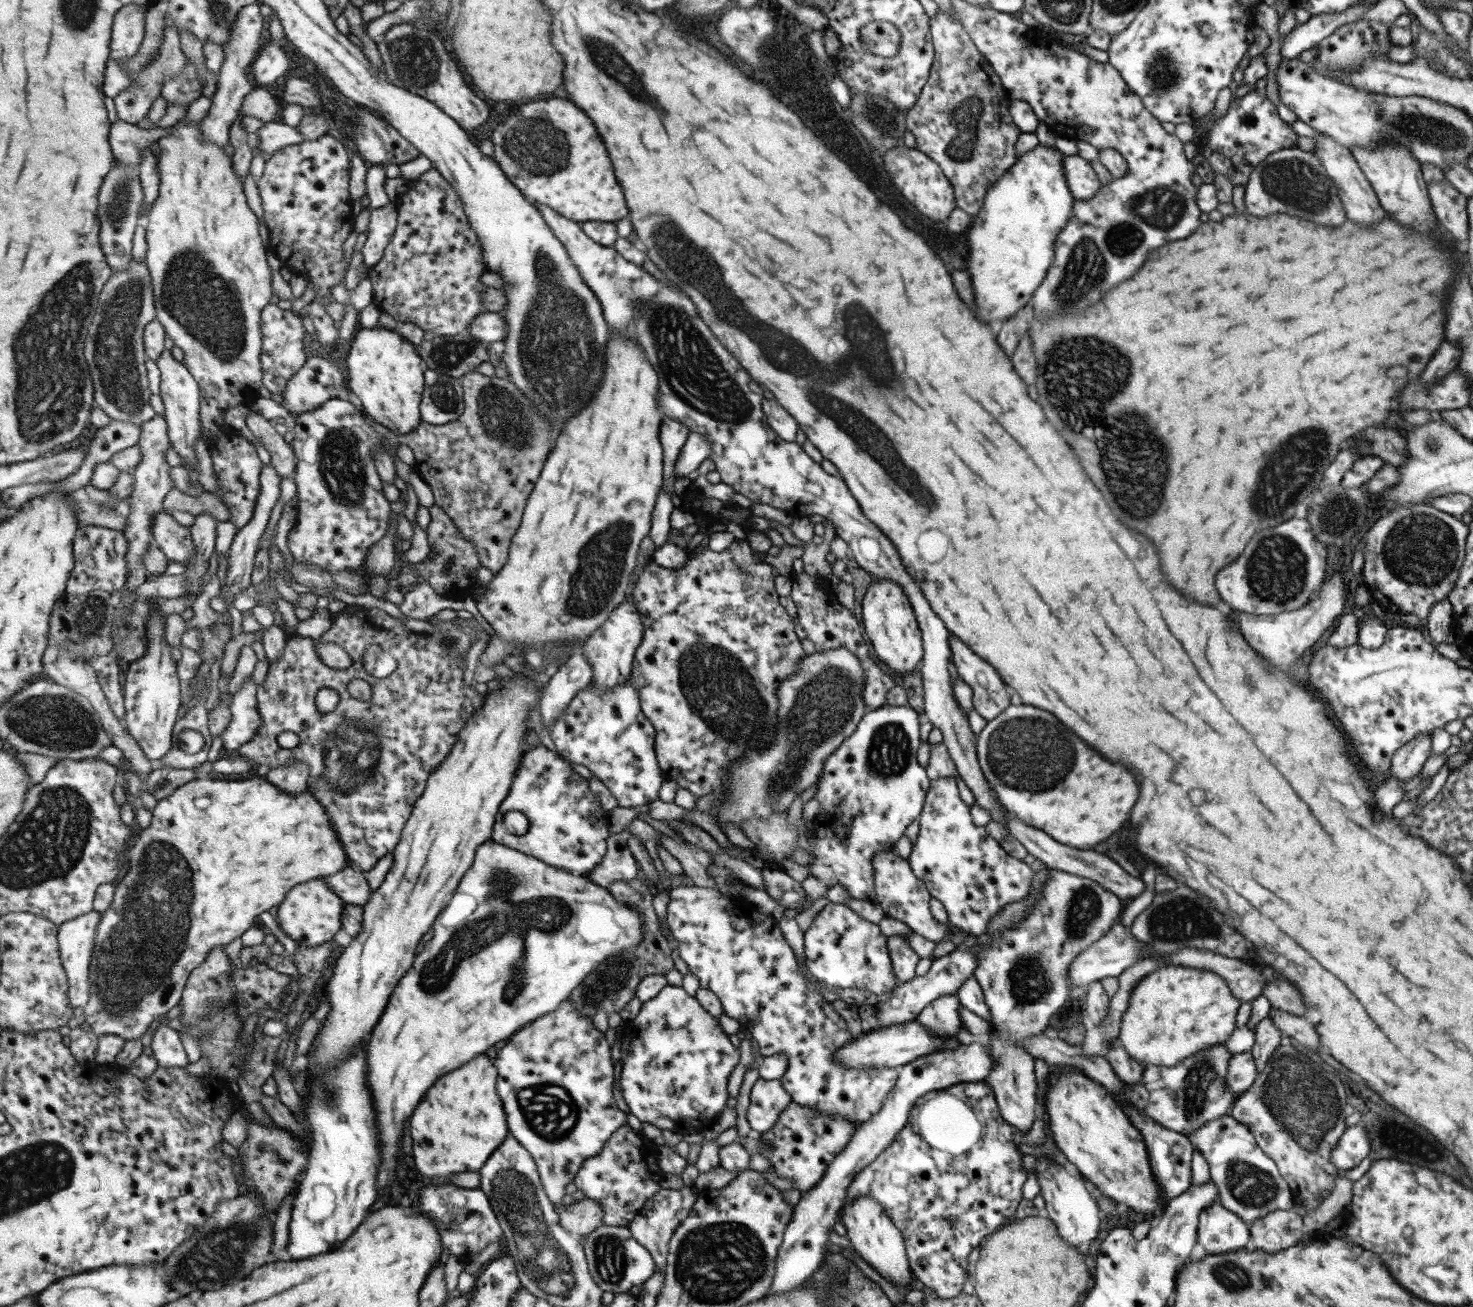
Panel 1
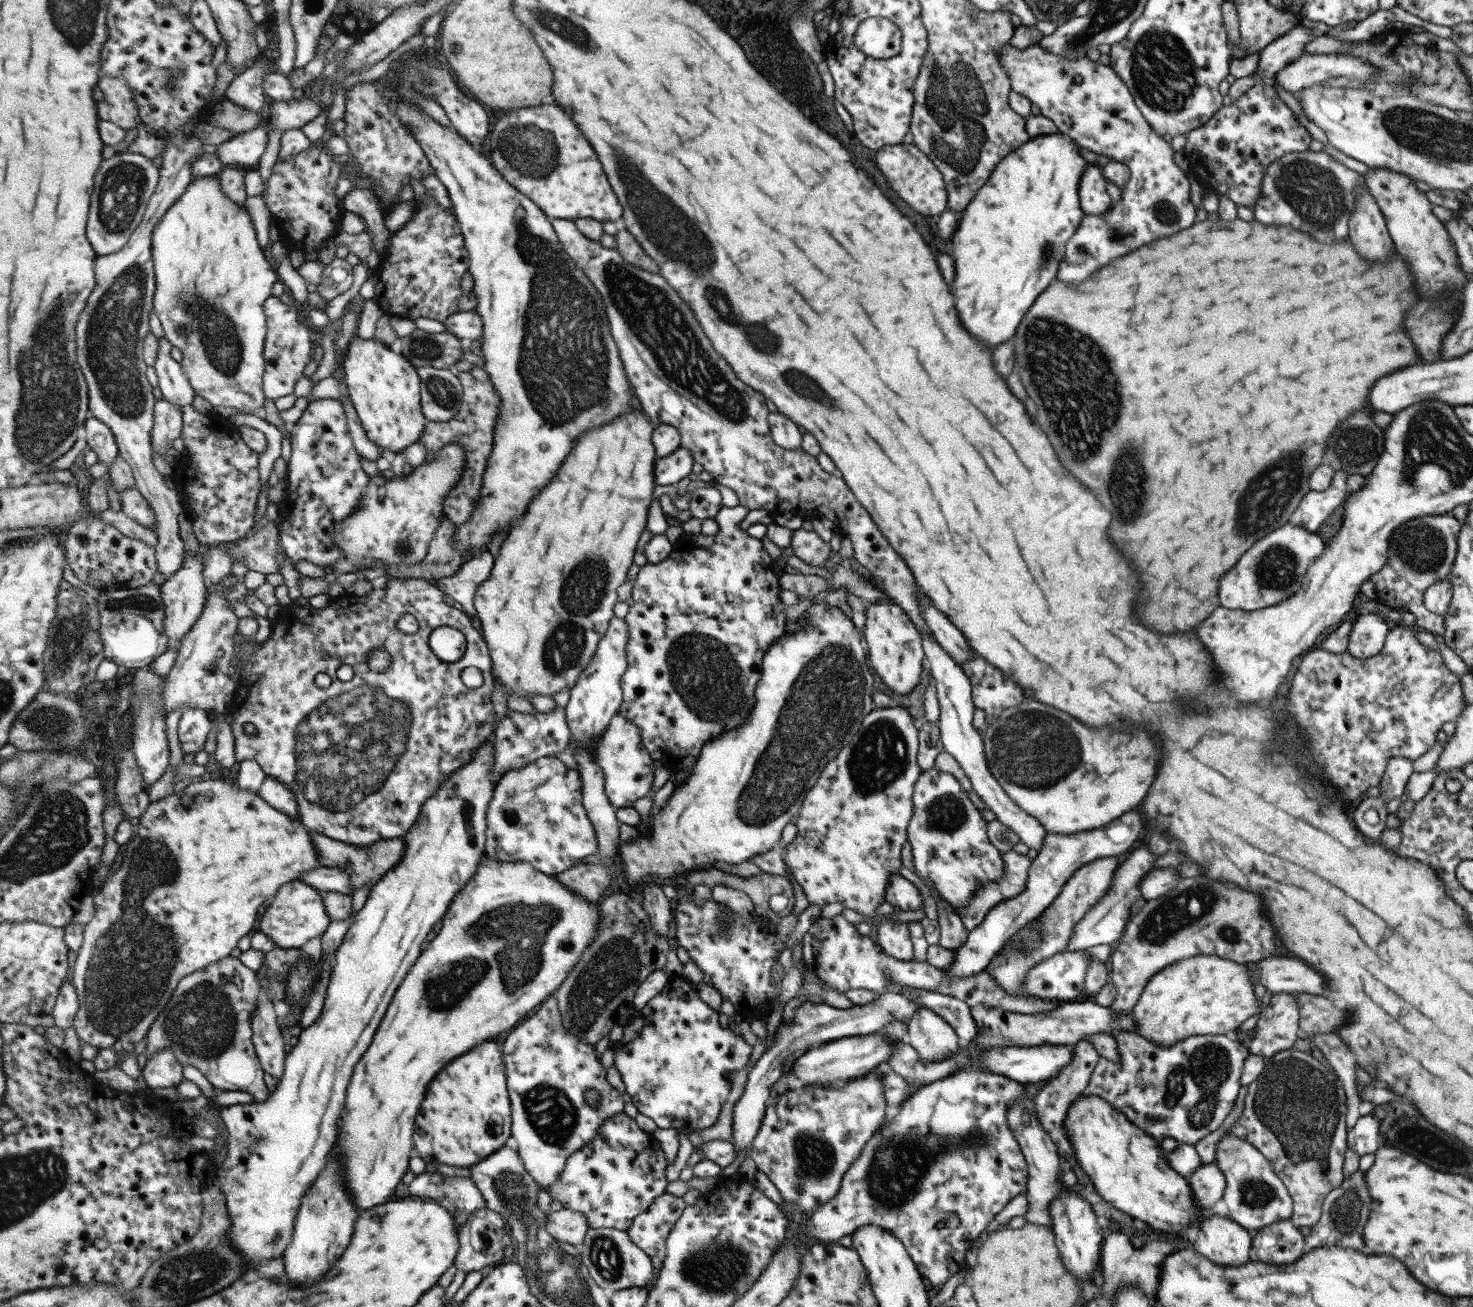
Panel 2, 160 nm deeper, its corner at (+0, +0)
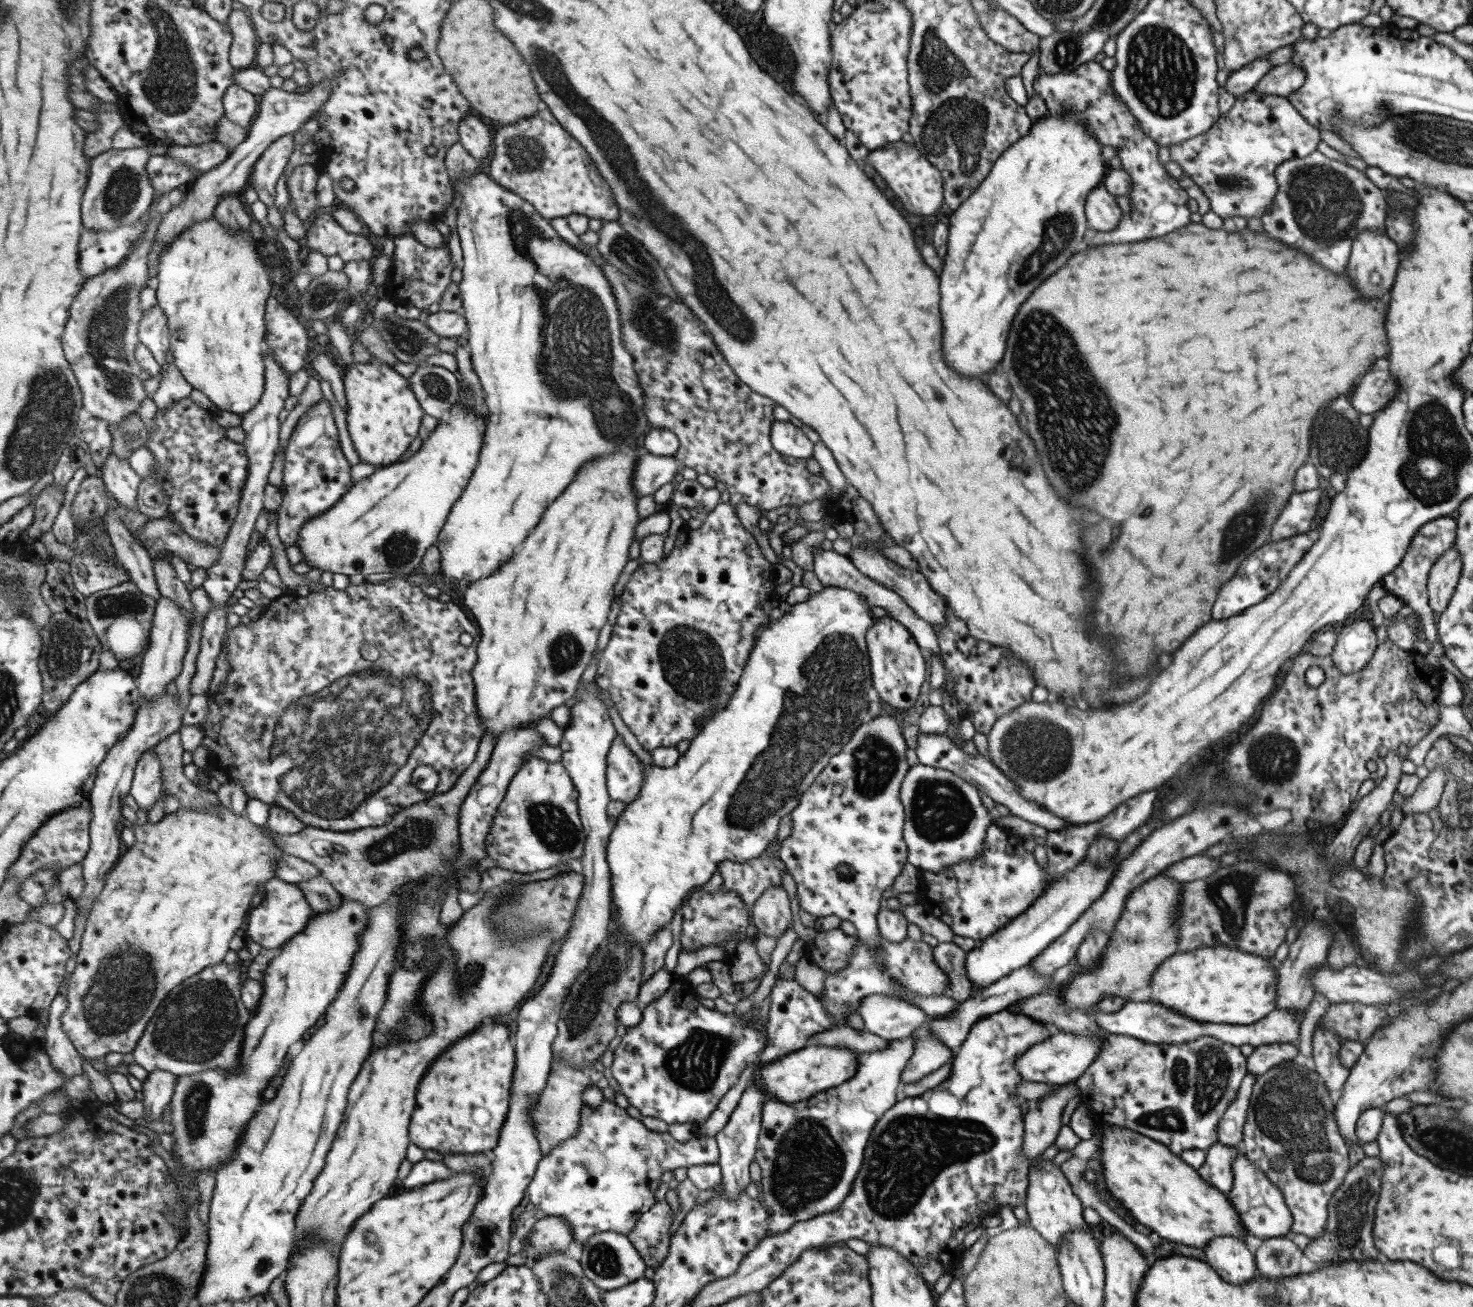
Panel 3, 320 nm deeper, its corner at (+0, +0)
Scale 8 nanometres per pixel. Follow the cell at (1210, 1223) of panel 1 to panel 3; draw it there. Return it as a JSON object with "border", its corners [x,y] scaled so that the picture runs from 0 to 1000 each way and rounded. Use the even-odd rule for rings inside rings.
{"border":[[[827,946],[817,955],[819,966],[829,979],[834,982],[845,982],[852,976],[852,966],[842,947]]]}

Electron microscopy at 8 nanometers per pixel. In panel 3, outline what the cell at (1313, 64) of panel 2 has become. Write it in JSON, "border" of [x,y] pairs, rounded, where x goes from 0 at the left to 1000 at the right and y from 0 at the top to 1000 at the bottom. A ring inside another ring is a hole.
{"border":[[[877,47],[863,51],[851,66],[851,70],[873,74],[885,62],[885,54]]]}

